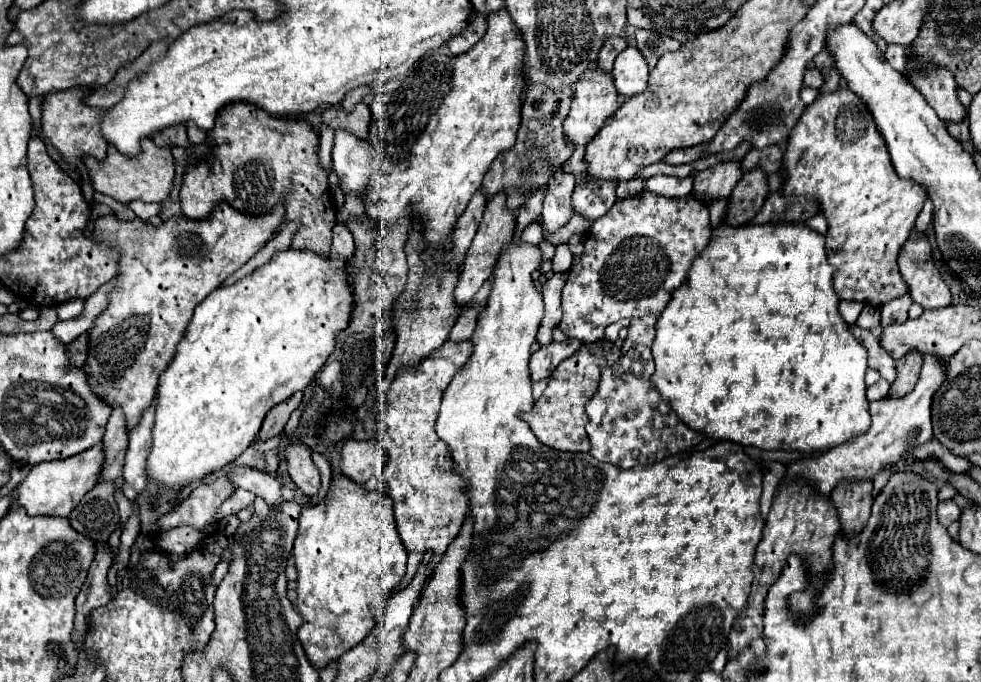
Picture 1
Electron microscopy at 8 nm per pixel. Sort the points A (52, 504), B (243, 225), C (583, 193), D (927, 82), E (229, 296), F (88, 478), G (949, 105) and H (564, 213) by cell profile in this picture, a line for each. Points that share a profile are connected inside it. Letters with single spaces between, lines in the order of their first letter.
A F
B
C
D G
E
H

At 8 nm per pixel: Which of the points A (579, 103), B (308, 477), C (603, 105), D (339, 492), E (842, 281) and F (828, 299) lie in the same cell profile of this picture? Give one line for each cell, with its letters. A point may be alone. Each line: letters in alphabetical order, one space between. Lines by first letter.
A C
B
D
E
F

